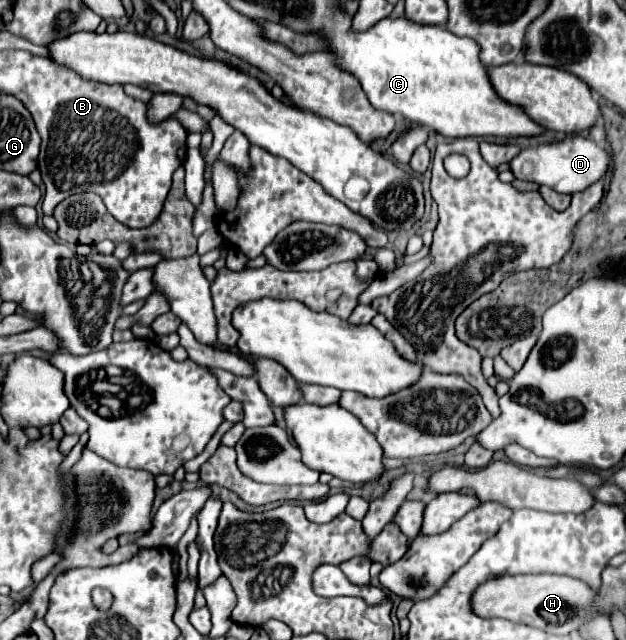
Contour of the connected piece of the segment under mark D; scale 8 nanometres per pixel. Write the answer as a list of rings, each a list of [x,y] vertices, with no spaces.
[[[574,135],[554,143],[542,143],[536,147],[522,149],[510,163],[510,171],[520,181],[532,181],[538,185],[548,185],[558,193],[576,193],[584,191],[598,179],[602,179],[610,165],[610,155],[604,147],[596,145],[592,139]]]

